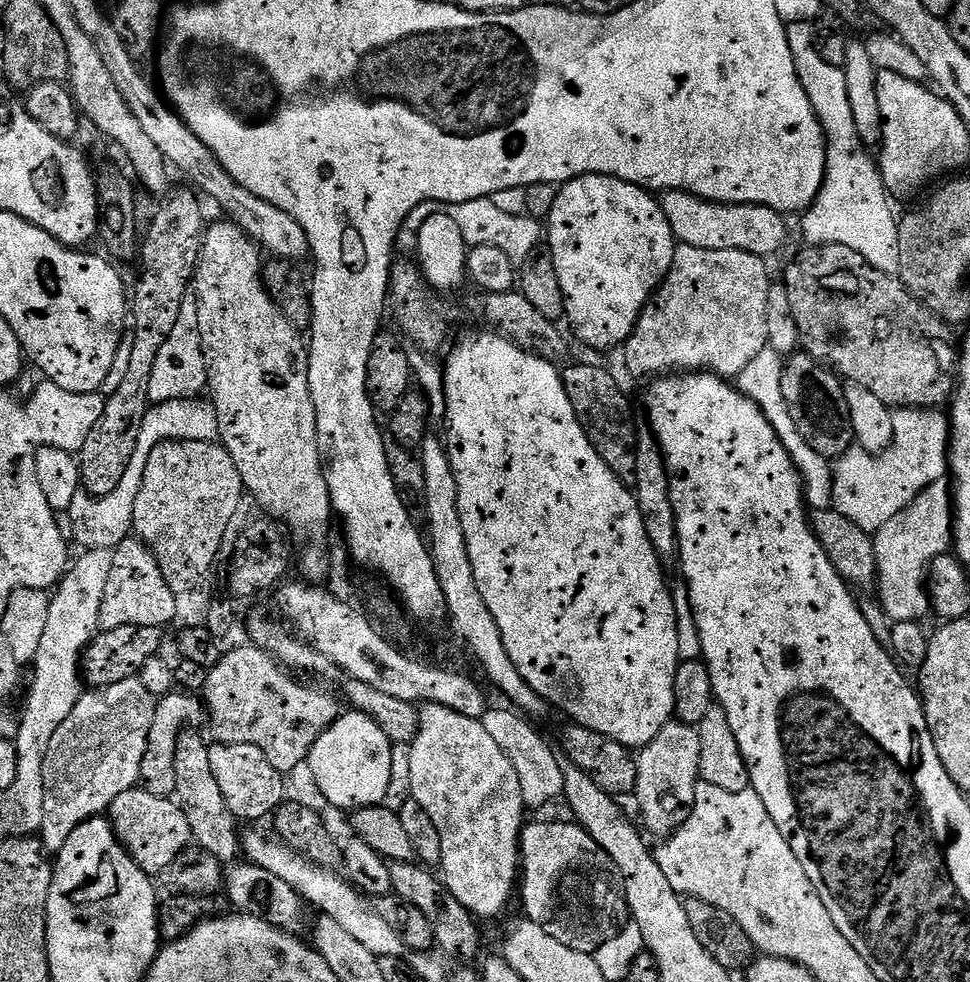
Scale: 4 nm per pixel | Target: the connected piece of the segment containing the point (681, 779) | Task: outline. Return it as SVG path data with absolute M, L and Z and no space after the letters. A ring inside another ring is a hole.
M675 718L662 726L662 730L658 730L658 738L654 738L654 742L639 749L636 756L638 778L634 799L640 803L640 816L644 819L642 828L649 837L667 838L688 820L696 801L696 785L701 783L701 758L702 738L699 727L684 724Z

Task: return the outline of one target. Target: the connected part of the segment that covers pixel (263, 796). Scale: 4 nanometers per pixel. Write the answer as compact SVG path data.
M213 743L210 747L210 766L214 769L214 778L222 789L222 798L226 798L226 806L230 806L237 821L271 817L285 803L285 777L278 770L274 770L274 766L270 766L270 758L266 758L266 754L258 750L258 746Z

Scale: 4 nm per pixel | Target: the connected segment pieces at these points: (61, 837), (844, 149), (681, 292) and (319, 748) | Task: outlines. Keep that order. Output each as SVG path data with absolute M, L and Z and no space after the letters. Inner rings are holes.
M138 678L114 682L112 686L85 691L70 710L66 722L54 730L54 738L50 738L50 746L42 762L44 805L38 838L44 843L45 852L60 852L62 846L66 846L66 838L70 838L70 834L74 834L82 822L107 813L118 794L126 794L126 790L140 784L142 757L146 754L146 742L150 738L150 722L154 722L156 702L157 697L152 696Z
M789 24L787 30L798 78L806 90L806 98L810 98L814 106L828 143L824 185L816 201L803 213L800 228L809 245L850 246L850 250L862 254L875 269L897 275L901 266L899 221L890 208L891 201L880 176L877 157L868 153L871 152L869 145L858 134L854 110L850 110L850 90L846 86L844 69L826 62L821 56L812 24Z
M677 243L674 262L666 274L664 283L660 285L657 292L648 301L648 304L642 310L634 330L630 334L627 344L623 345L624 360L628 363L628 368L636 376L648 376L647 378L659 378L669 374L683 374L686 372L699 372L701 370L711 372L713 376L723 376L725 378L735 378L739 376L758 354L762 354L764 348L768 345L768 331L766 330L766 306L768 305L768 286L770 277L768 277L769 261L763 256L755 256L746 250L702 250L698 246Z
M345 711L314 742L306 761L312 780L328 804L336 808L375 808L383 805L392 784L392 739L366 714Z

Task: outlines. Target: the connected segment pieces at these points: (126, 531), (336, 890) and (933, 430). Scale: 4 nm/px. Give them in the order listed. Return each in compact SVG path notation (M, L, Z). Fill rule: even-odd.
M195 398L185 400L166 401L160 404L153 403L149 407L146 418L142 418L142 430L138 433L138 446L134 446L134 455L130 457L130 466L126 466L126 474L122 474L122 482L118 487L105 496L90 496L81 491L74 494L74 502L70 502L68 512L71 521L74 522L75 543L81 544L81 549L89 548L111 548L116 549L120 543L130 536L133 531L132 519L134 518L134 502L138 498L138 490L144 481L146 474L146 462L150 454L154 454L154 446L164 444L168 440L197 440L198 442L216 442L220 438L220 427L218 426L218 414L212 405L211 399Z
M245 831L243 833L242 852L247 863L262 866L262 870L270 870L270 874L282 878L282 882L294 886L294 890L299 893L307 905L312 907L313 904L320 916L334 918L334 922L341 924L357 942L362 942L362 946L366 946L370 954L378 957L405 955L406 947L402 938L398 938L398 930L394 930L376 912L375 903L359 888L352 887L339 871L323 868L320 864L315 864L313 860L303 856L301 852L295 852L283 840L269 836L263 836L260 832Z
M897 408L893 411L892 445L877 454L853 446L835 461L832 470L832 508L850 518L854 526L875 534L894 514L898 514L931 484L950 472L950 420L935 408Z

